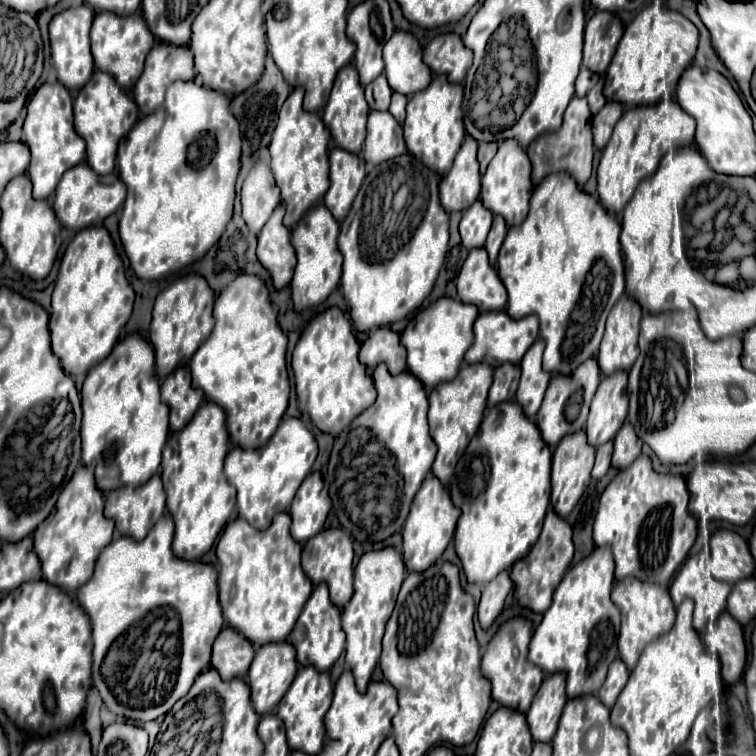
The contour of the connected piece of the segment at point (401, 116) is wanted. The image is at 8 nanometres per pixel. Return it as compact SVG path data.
M394 93L394 95L392 95L390 113L394 115L394 119L396 119L398 123L404 123L404 119L406 119L406 103L408 103L408 99L402 97L400 93Z

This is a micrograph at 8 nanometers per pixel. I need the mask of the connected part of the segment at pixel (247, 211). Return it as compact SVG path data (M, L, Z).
M256 161L256 165L250 169L250 173L242 185L242 219L254 235L258 235L262 231L262 227L270 219L272 211L280 205L280 201L282 199L278 193L278 185L274 185L274 177L272 177L268 165L264 161Z

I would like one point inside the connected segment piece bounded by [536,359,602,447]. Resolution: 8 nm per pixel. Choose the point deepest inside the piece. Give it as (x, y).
(568, 397)

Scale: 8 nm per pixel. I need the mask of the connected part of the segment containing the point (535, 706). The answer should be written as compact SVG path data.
M546 677L542 687L538 689L530 711L526 713L534 741L552 741L558 727L558 719L568 699L564 685L566 681L562 681L562 677Z

